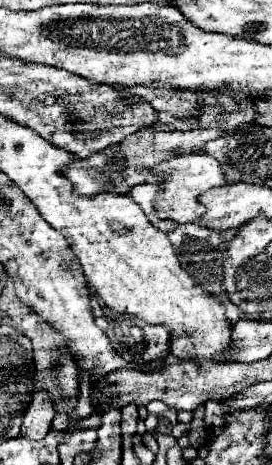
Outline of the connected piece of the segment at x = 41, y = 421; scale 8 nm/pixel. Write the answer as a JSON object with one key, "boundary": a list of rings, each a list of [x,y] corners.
{"boundary":[[[37,391],[31,405],[23,415],[21,437],[25,439],[43,439],[51,431],[51,423],[55,417],[55,409],[45,391]]]}

